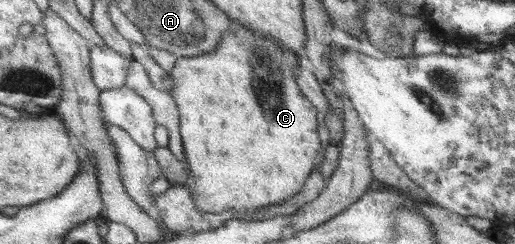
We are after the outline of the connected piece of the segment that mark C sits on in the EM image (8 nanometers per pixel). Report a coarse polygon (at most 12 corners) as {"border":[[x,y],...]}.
{"border":[[233,22],[169,94],[196,206],[302,192],[320,148],[299,56]]}

